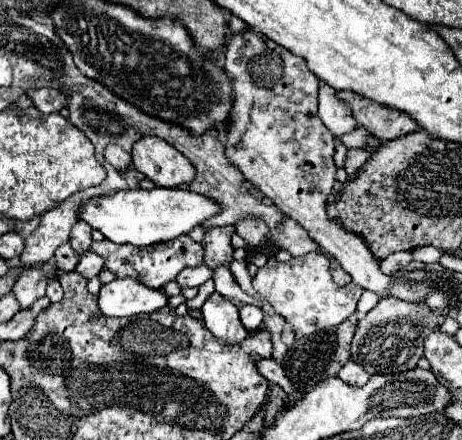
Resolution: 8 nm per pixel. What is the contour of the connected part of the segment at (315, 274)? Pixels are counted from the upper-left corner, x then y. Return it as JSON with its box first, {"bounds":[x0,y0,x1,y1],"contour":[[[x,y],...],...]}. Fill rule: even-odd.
{"bounds":[253,251,365,335],"contour":[[[319,251],[303,257],[293,257],[287,263],[279,263],[271,257],[267,265],[257,271],[253,279],[253,289],[293,325],[297,335],[305,335],[307,327],[335,327],[343,323],[356,311],[359,297],[365,291],[355,283],[349,283],[345,287],[335,285],[329,273],[329,259]],[[323,299],[327,299],[327,303]]]}

